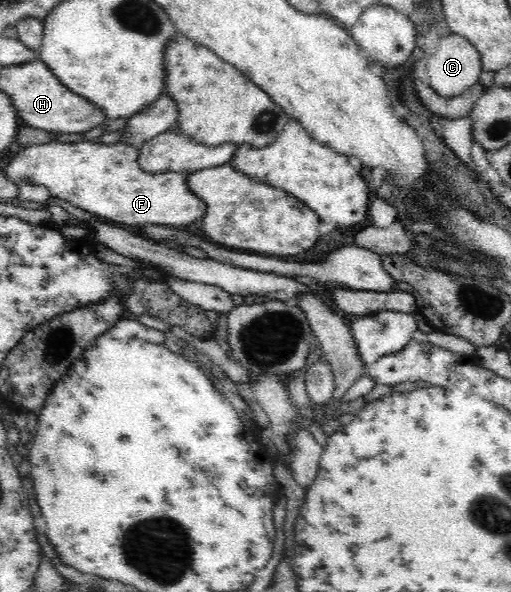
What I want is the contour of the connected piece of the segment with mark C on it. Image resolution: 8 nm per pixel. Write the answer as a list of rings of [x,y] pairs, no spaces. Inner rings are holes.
[[[450,34],[442,37],[437,45],[435,53],[427,61],[429,84],[441,97],[455,97],[471,87],[474,87],[484,71],[479,50],[463,36]]]

